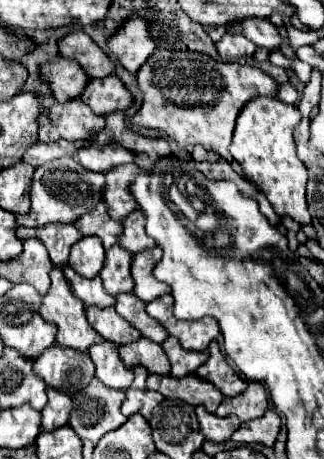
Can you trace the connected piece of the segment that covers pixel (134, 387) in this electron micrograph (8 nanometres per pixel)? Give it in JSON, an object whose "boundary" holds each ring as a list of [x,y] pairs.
{"boundary":[[[135,367],[133,375],[135,375],[135,379],[133,379],[131,387],[125,391],[127,399],[121,405],[121,413],[125,417],[129,417],[133,413],[141,413],[145,419],[151,419],[151,411],[163,401],[163,395],[157,391],[149,391],[145,387],[145,379],[147,379],[145,367]]]}

